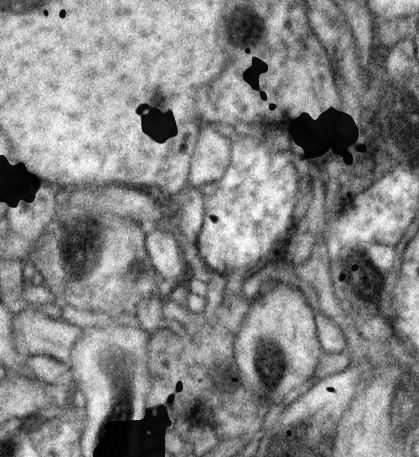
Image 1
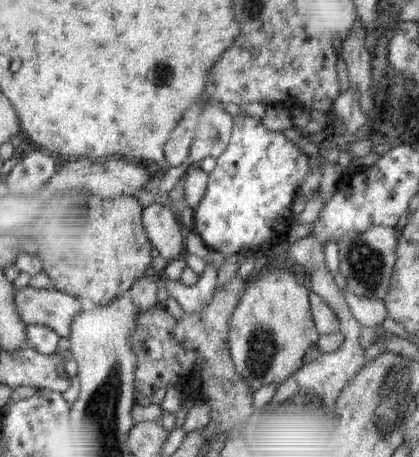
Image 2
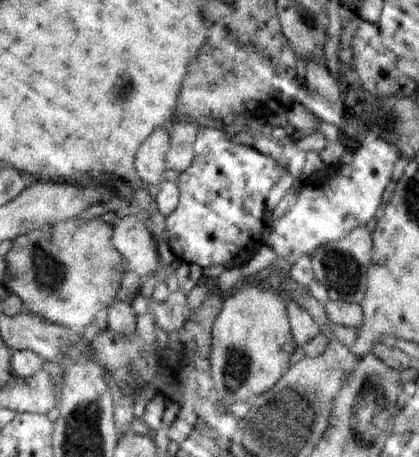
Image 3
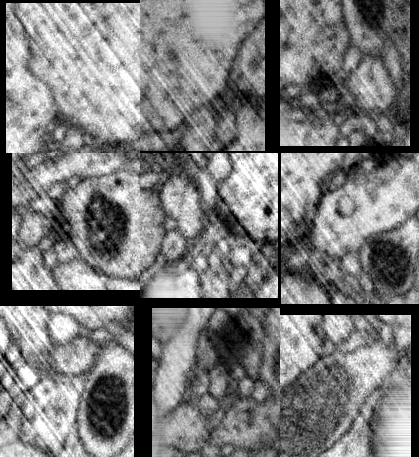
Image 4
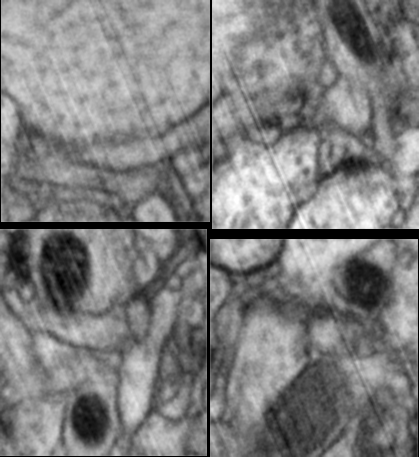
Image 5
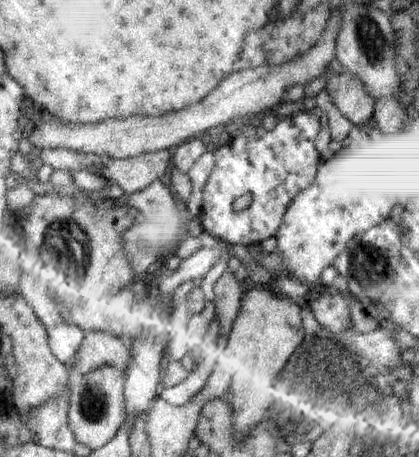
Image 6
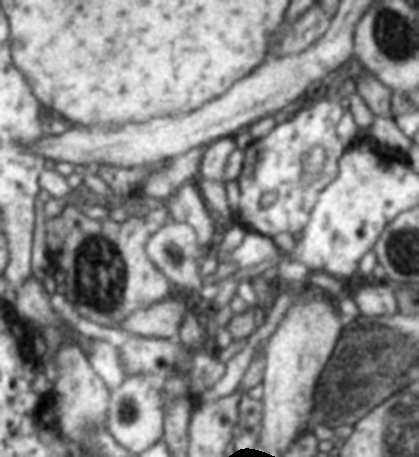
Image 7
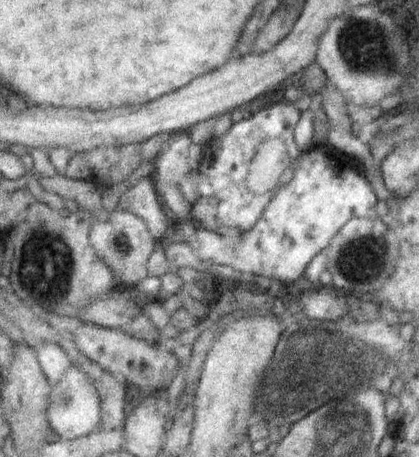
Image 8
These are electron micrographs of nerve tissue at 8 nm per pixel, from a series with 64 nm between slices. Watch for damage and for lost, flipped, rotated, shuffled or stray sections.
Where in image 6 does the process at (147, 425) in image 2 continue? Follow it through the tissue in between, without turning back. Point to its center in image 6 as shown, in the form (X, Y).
(170, 429)

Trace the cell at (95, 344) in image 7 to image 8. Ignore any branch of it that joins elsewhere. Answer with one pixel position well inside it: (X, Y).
(54, 363)

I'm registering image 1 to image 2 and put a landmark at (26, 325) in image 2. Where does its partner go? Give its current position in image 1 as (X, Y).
(34, 356)

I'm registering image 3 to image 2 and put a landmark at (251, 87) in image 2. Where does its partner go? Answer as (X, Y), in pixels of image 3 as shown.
(212, 97)

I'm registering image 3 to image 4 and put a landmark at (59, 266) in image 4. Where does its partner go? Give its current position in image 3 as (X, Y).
(7, 323)

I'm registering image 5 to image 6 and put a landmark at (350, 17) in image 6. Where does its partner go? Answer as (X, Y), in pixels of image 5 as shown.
(347, 30)

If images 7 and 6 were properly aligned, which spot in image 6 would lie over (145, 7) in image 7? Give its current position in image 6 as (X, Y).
(135, 0)

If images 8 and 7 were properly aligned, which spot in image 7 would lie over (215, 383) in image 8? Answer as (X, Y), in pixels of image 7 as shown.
(277, 386)

